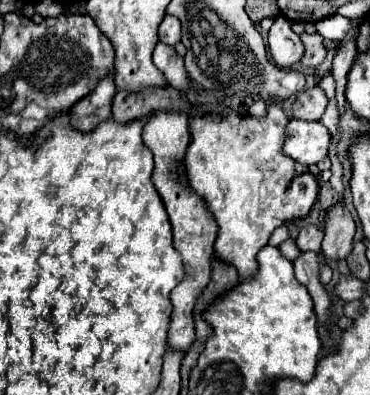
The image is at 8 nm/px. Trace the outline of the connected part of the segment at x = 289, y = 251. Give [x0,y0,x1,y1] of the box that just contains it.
[278,236,300,260]

